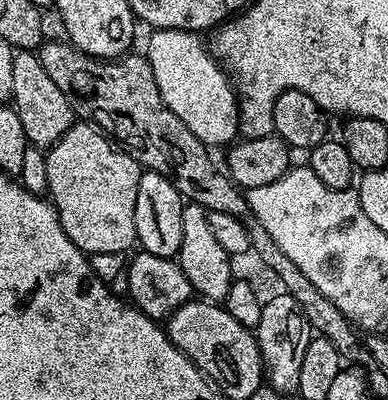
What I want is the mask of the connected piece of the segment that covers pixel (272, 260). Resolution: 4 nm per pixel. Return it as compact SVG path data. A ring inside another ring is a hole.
M60 40L41 43L38 55L42 66L46 66L46 74L50 74L58 90L66 94L66 102L70 102L73 113L81 121L95 124L105 136L130 153L141 169L170 178L185 201L200 204L207 213L217 211L243 221L251 255L256 255L284 283L281 284L283 291L289 292L298 306L302 306L313 333L332 342L340 357L352 363L349 365L371 365L372 356L361 333L344 317L342 310L338 310L338 306L334 306L334 302L330 302L330 298L326 298L322 290L318 290L318 286L314 286L314 282L310 282L310 278L294 266L294 262L290 262L290 257L282 254L274 238L262 230L262 222L250 215L247 195L236 187L221 165L219 168L212 161L208 153L211 152L209 145L194 138L190 129L168 109L166 102L162 102L162 94L158 94L158 82L154 82L154 70L150 70L147 55L125 54L115 60L100 60Z

